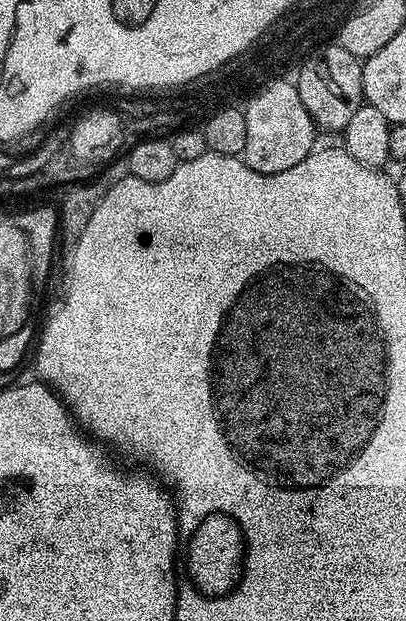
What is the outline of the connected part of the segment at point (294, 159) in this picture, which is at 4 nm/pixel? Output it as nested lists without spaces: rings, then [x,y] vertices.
[[[295,82],[270,84],[249,101],[243,112],[246,117],[246,149],[242,158],[258,173],[273,175],[282,173],[282,169],[294,169],[294,165],[311,155],[317,146],[318,128],[302,103]]]

